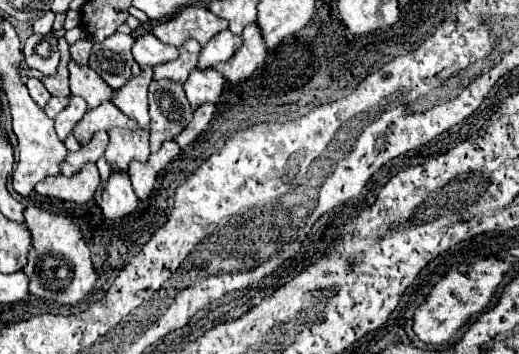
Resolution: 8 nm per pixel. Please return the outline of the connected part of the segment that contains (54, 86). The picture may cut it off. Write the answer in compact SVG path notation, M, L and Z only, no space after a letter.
M61 36L59 38L59 52L61 52L61 62L59 62L59 68L57 68L57 74L55 76L43 76L41 72L37 70L29 70L27 76L33 76L33 78L39 78L45 88L51 92L51 96L69 96L69 72L67 72L67 62L71 60L69 52L67 52L69 44L67 40Z

